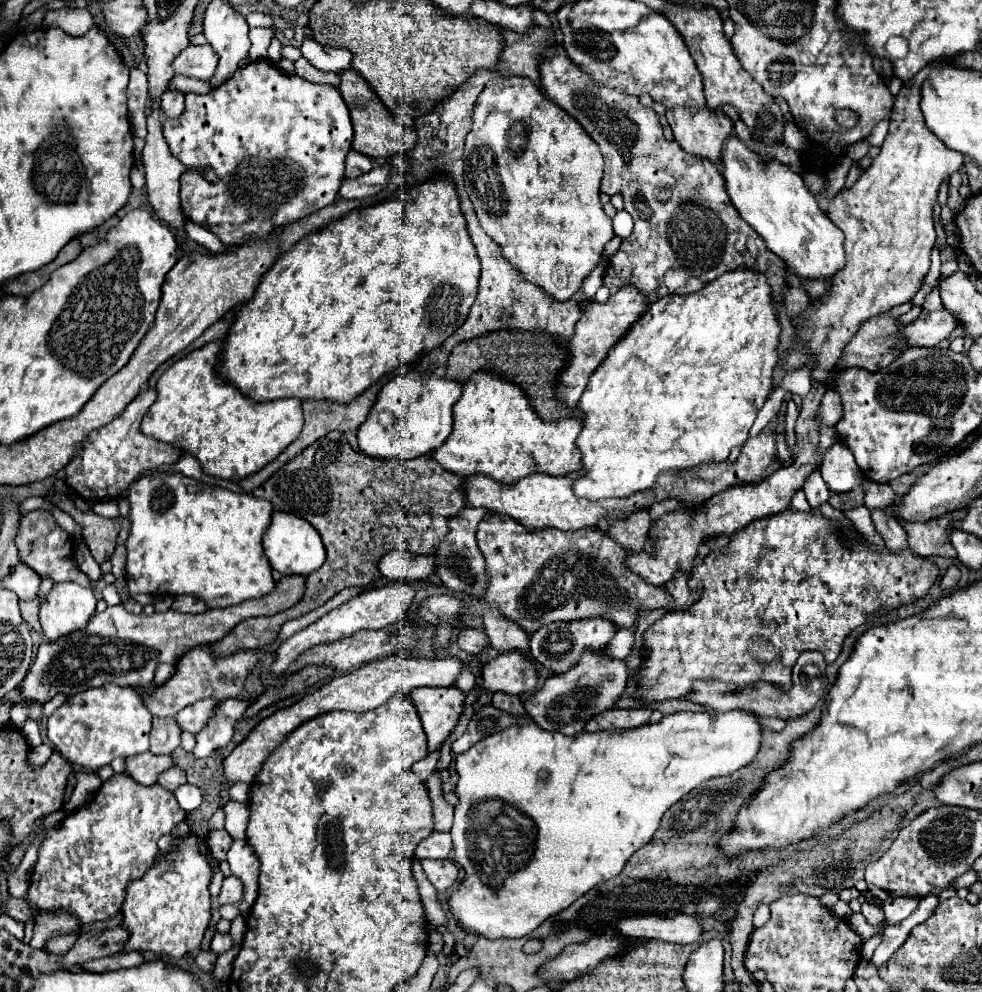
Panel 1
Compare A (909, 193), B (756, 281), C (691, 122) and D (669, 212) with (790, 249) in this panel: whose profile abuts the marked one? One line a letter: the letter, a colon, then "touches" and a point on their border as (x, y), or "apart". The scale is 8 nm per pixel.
A: touches (842, 243)
B: apart
C: touches (722, 145)
D: touches (745, 220)

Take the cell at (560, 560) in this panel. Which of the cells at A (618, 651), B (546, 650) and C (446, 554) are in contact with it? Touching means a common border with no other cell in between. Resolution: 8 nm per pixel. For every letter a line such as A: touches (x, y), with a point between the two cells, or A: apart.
A: touches (629, 627)
B: touches (578, 620)
C: touches (483, 559)

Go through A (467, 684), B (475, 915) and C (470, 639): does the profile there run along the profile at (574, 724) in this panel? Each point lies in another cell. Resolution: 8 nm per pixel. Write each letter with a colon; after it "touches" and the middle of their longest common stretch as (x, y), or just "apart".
A: apart
B: touches (555, 731)
C: apart

